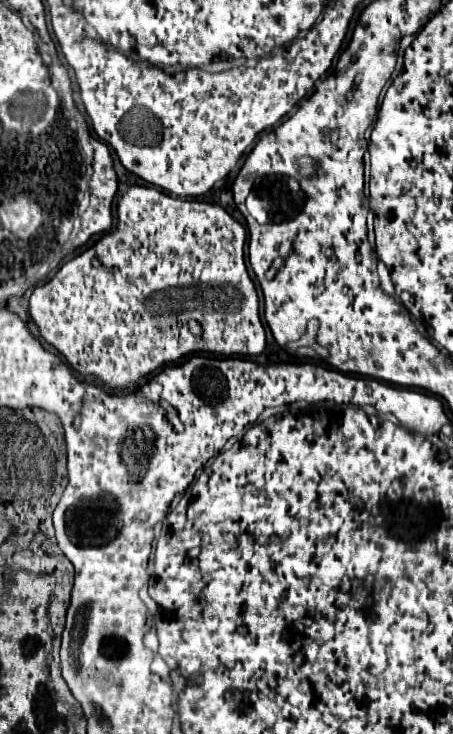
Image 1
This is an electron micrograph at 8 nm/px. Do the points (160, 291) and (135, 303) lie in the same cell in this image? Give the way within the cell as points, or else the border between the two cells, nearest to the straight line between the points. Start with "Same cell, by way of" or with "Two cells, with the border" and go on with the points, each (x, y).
Same cell, by way of (149, 306)

